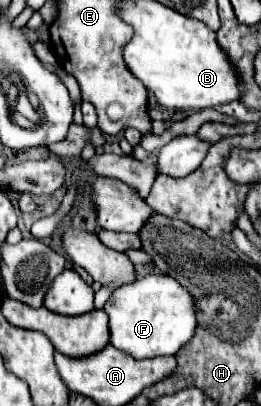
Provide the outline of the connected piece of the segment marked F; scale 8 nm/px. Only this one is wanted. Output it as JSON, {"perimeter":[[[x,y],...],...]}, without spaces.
{"perimeter":[[[147,275],[113,291],[105,303],[109,315],[109,343],[133,359],[175,355],[195,331],[195,301],[175,279],[167,275]]]}

